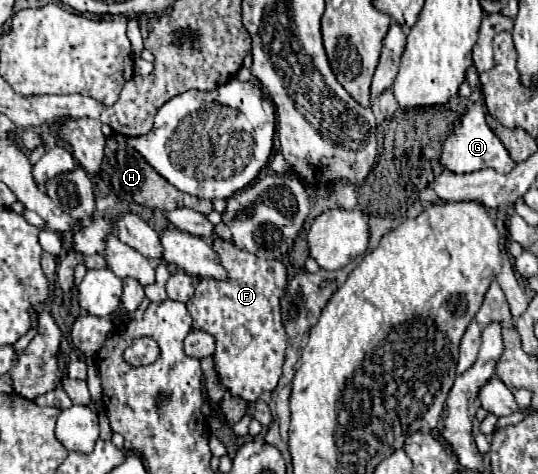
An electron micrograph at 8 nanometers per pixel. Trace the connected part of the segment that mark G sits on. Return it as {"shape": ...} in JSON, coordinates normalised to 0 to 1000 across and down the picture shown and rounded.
{"shape":[[[877,211],[874,228],[866,241],[855,249],[851,270],[833,287],[825,300],[825,321],[822,321],[822,354],[840,359],[848,367],[866,367],[866,363],[885,363],[892,354],[918,354],[929,367],[944,367],[959,354],[959,342],[948,333],[944,316],[937,304],[926,295],[926,287],[907,270],[903,249],[900,249],[900,224],[892,211]]]}

